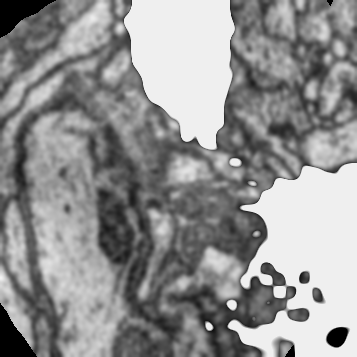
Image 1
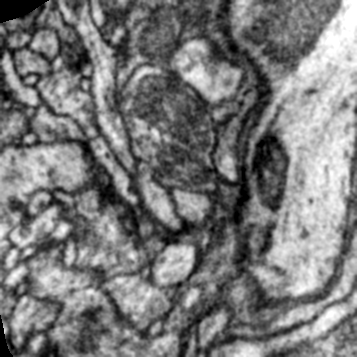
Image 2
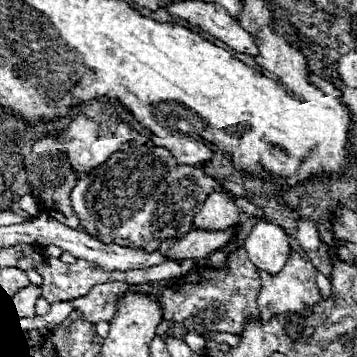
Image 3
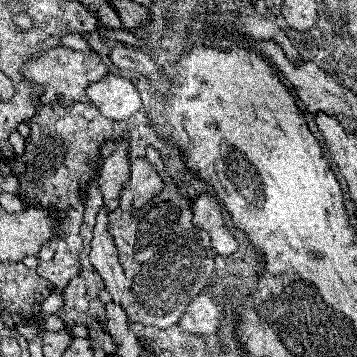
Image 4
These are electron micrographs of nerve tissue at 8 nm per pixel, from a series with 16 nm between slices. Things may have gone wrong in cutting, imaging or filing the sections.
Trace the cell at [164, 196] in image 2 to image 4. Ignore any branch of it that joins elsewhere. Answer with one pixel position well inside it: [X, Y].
[114, 171]

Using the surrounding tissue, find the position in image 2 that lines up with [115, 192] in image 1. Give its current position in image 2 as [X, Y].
[262, 203]

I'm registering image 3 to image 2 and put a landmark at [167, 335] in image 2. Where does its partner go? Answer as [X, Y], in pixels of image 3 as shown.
[334, 272]

